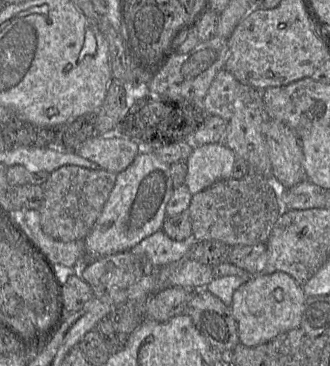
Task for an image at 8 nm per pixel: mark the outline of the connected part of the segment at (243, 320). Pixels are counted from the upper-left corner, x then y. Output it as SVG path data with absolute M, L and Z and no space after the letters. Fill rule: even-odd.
M289 274L251 275L233 294L231 310L238 325L239 342L247 347L265 344L280 334L300 327L306 295Z

